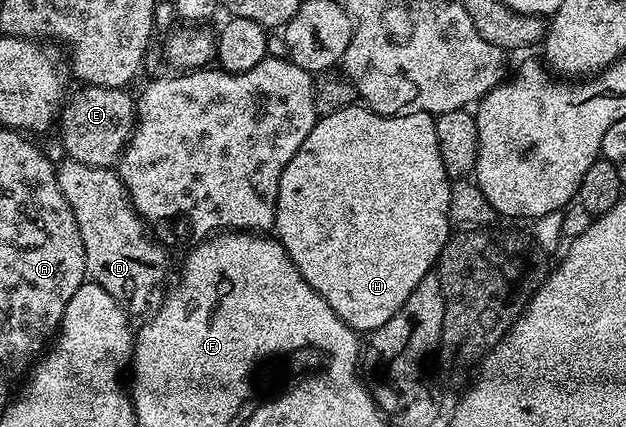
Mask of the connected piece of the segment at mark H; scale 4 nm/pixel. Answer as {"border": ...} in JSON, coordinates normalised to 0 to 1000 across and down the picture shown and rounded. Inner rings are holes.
{"border":[[[562,246],[562,248],[559,248],[559,251],[553,251],[553,253],[551,253],[551,255],[545,255],[545,258],[543,258],[543,260],[540,260],[540,262],[538,262],[538,265],[526,265],[526,267],[524,267],[524,269],[518,269],[518,272],[514,272],[514,274],[510,274],[510,276],[505,276],[505,281],[503,281],[503,290],[502,290],[502,293],[500,293],[500,302],[498,302],[498,304],[497,304],[497,309],[495,309],[495,311],[494,311],[494,321],[487,321],[487,330],[481,330],[481,349],[474,349],[474,358],[468,358],[468,377],[462,377],[462,386],[455,386],[455,396],[454,396],[454,398],[452,398],[452,403],[450,403],[450,405],[449,405],[449,433],[447,433],[447,436],[446,436],[446,440],[444,440],[444,443],[442,443],[442,489],[441,489],[441,492],[439,492],[439,527],[438,527],[438,534],[436,534],[436,541],[438,541],[438,548],[439,548],[439,550],[441,550],[441,553],[442,553],[442,557],[444,557],[444,562],[446,562],[446,571],[449,571],[449,576],[450,576],[450,578],[452,578],[452,581],[454,581],[454,583],[455,583],[455,593],[462,593],[462,602],[463,602],[463,604],[465,604],[465,609],[466,609],[466,611],[468,611],[468,621],[474,621],[474,630],[476,630],[476,632],[478,632],[478,637],[479,637],[479,639],[481,639],[481,649],[487,649],[487,658],[489,658],[489,660],[490,660],[490,665],[494,665],[494,670],[497,670],[497,674],[500,674],[500,677],[502,677],[502,679],[503,679],[503,681],[505,681],[505,684],[506,684],[506,686],[513,686],[513,696],[514,696],[514,698],[516,698],[516,700],[518,700],[518,705],[521,705],[521,710],[522,710],[522,712],[524,712],[524,714],[526,714],[526,724],[532,724],[532,733],[538,733],[538,742],[545,742],[545,752],[551,752],[551,754],[553,754],[553,756],[554,756],[554,759],[556,759],[556,761],[559,761],[559,766],[561,766],[561,768],[564,768],[564,773],[567,773],[567,778],[570,778],[570,780],[591,780],[591,778],[596,778],[596,775],[599,775],[599,773],[601,773],[601,770],[602,770],[602,768],[605,768],[605,766],[607,766],[607,763],[609,763],[609,761],[615,761],[615,752],[621,752],[621,742],[628,742],[628,733],[634,733],[634,724],[641,724],[641,714],[647,714],[647,705],[649,705],[649,703],[650,703],[650,698],[652,698],[652,696],[653,696],[653,686],[660,686],[660,677],[666,677],[666,658],[673,658],[673,649],[679,649],[679,646],[681,646],[681,644],[687,644],[687,642],[690,642],[690,635],[692,635],[692,628],[693,628],[693,625],[695,625],[695,623],[696,623],[696,618],[700,618],[700,614],[701,614],[701,595],[703,595],[703,593],[706,593],[706,588],[708,588],[708,578],[709,578],[709,574],[711,574],[711,571],[712,571],[712,569],[714,569],[714,564],[716,564],[716,560],[719,560],[719,557],[720,557],[720,553],[722,553],[722,548],[724,548],[724,525],[722,525],[722,518],[720,518],[720,511],[717,511],[717,506],[716,506],[716,504],[714,504],[714,501],[716,501],[716,499],[717,499],[717,452],[719,452],[719,450],[720,450],[720,433],[722,433],[722,422],[719,422],[719,419],[716,419],[716,415],[714,415],[714,407],[712,407],[712,405],[711,405],[711,386],[704,386],[704,349],[703,349],[703,347],[701,347],[701,342],[700,342],[700,340],[698,340],[698,302],[696,302],[696,300],[695,300],[695,279],[693,279],[693,276],[690,276],[690,272],[687,272],[687,269],[681,269],[681,267],[679,267],[679,265],[653,265],[653,267],[652,267],[652,269],[605,269],[605,267],[602,267],[602,265],[601,265],[601,260],[594,260],[594,258],[591,258],[591,255],[588,255],[588,253],[586,253],[586,251],[585,251],[585,248],[580,248],[580,246]]]}

